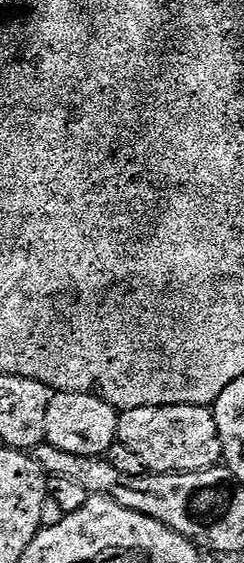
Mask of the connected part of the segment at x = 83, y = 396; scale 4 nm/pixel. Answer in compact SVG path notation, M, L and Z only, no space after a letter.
M57 391L43 408L46 431L44 439L50 446L78 457L107 456L110 445L118 442L120 415L115 407L94 393L87 391Z

